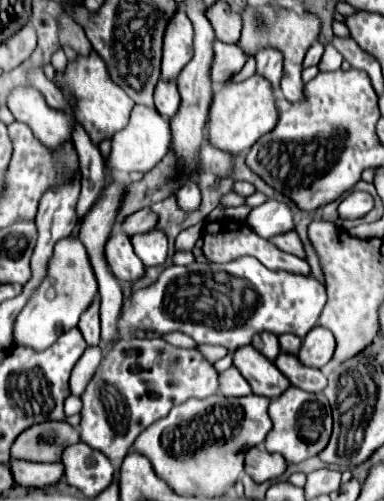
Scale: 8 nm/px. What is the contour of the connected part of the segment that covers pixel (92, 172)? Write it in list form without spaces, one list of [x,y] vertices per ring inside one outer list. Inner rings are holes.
[[[79,126],[75,128],[73,142],[75,142],[75,150],[79,154],[79,168],[83,174],[81,196],[77,202],[77,218],[81,224],[81,216],[85,216],[85,212],[89,212],[89,208],[93,208],[93,204],[97,202],[97,196],[101,196],[101,188],[105,188],[105,164],[103,164],[103,156],[99,152],[99,148],[91,144],[91,140],[83,128],[79,128]]]

